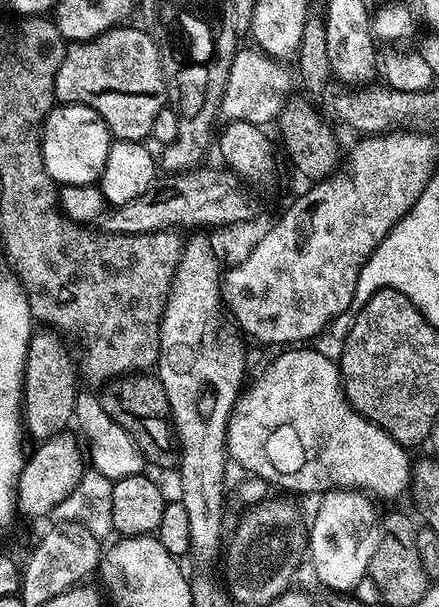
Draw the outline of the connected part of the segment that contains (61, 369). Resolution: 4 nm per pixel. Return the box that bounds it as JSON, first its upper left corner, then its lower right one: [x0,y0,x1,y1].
[23,329,81,441]

